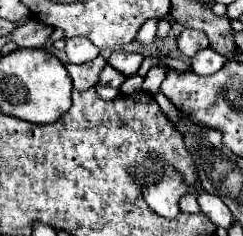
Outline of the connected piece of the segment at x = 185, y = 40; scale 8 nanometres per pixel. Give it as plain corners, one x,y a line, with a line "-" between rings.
184,29
180,35
178,35
178,49
186,55
186,57
194,57
196,51
208,47
208,37
202,33
202,31
196,31
196,29

